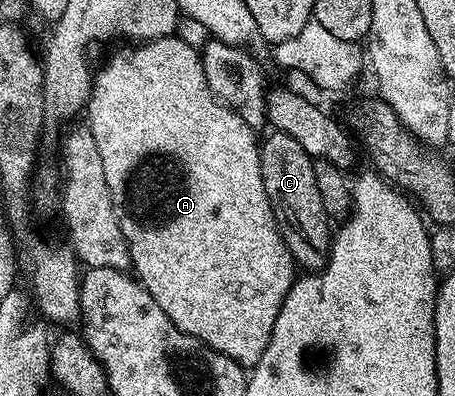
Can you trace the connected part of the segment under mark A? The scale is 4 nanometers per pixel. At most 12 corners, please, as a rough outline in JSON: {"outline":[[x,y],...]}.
{"outline":[[179,35],[96,70],[132,272],[252,367],[295,280],[259,139]]}

